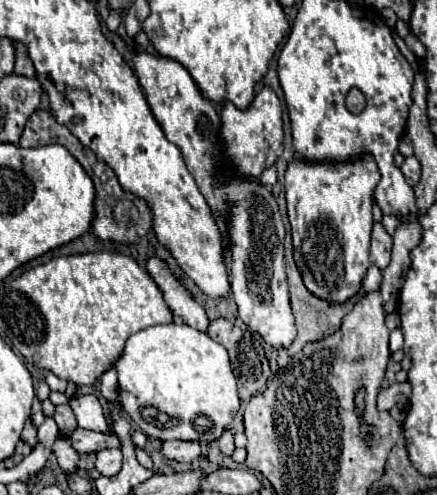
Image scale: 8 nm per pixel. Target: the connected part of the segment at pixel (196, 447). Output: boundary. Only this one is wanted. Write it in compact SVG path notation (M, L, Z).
M165 441L163 453L167 459L177 463L191 463L193 459L201 457L201 443L199 441Z

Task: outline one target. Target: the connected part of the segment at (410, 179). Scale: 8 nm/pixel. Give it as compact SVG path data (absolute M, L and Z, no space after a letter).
M407 157L405 163L401 165L401 171L403 171L403 175L405 175L405 181L407 181L411 187L415 187L415 185L419 183L421 165L419 165L419 161L417 161L415 157Z

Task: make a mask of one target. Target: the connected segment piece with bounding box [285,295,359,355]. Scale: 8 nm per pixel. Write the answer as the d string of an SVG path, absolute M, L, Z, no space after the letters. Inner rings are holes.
M309 295L307 299L291 299L293 315L295 315L295 321L297 321L297 337L295 337L295 341L285 349L285 353L287 353L287 355L295 355L295 353L301 351L307 343L311 343L311 341L321 341L321 339L333 335L333 333L341 327L341 319L353 309L353 305L355 305L357 299L359 299L359 295L353 297L353 299L349 299L345 305L329 305L327 301L321 301L321 299L313 297L313 295Z

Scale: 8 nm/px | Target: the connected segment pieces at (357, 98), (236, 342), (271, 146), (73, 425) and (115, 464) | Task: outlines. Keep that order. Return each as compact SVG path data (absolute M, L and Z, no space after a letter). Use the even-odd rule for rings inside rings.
M352 88L349 93L347 93L345 102L347 109L354 114L360 113L366 105L366 100L363 93L361 93L361 91L357 88Z
M217 317L209 323L207 335L227 349L233 373L237 377L241 401L247 403L257 391L265 389L267 379L271 375L269 363L265 359L261 343L255 341L249 331L243 331L231 321Z
M263 87L263 91L255 97L249 109L241 111L233 103L225 101L219 113L221 113L221 137L225 143L227 163L235 167L241 175L259 179L259 175L267 167L271 167L283 153L283 109L279 97L271 87Z
M57 405L53 419L57 421L61 435L69 435L77 429L77 421L75 421L75 415L73 415L69 405Z
M103 449L97 453L97 471L105 477L113 477L121 471L121 451L119 449Z

